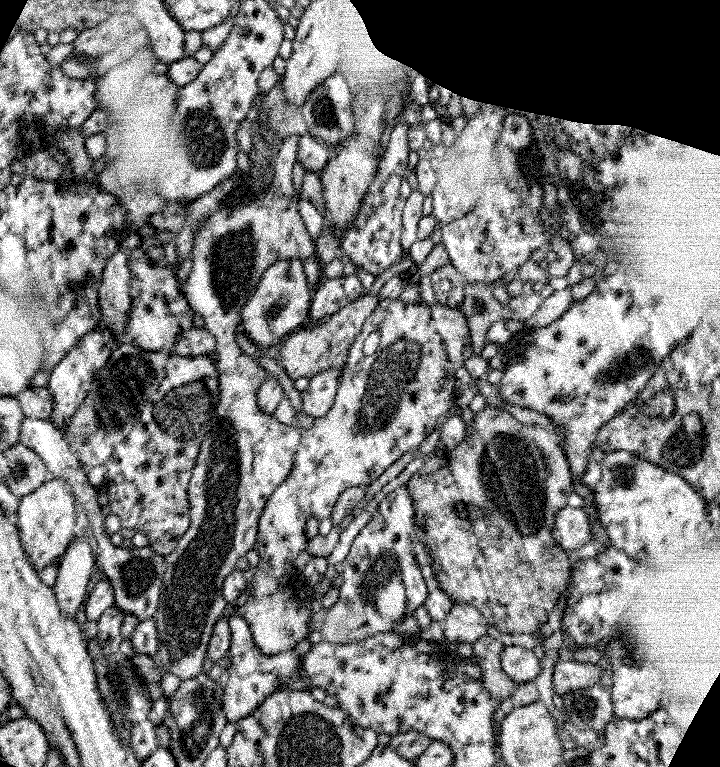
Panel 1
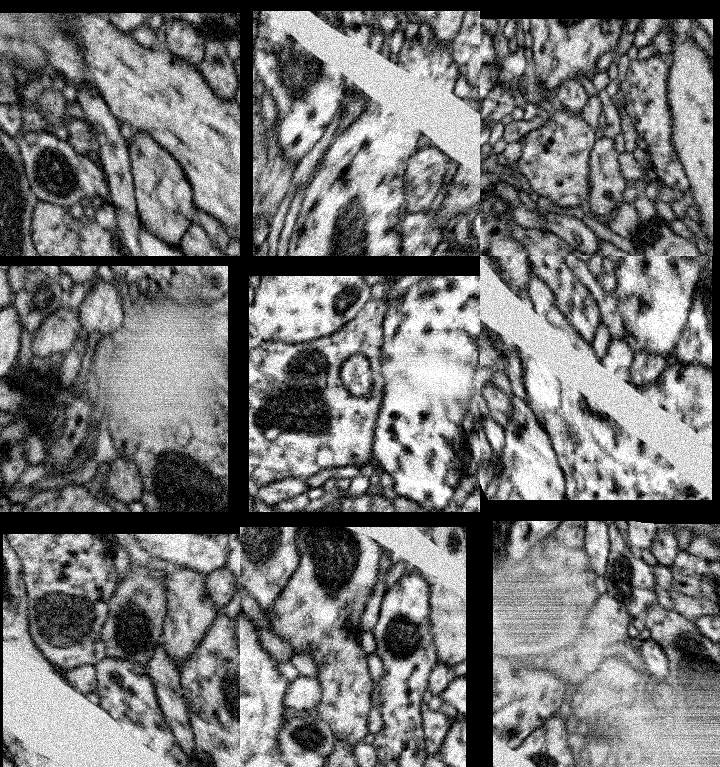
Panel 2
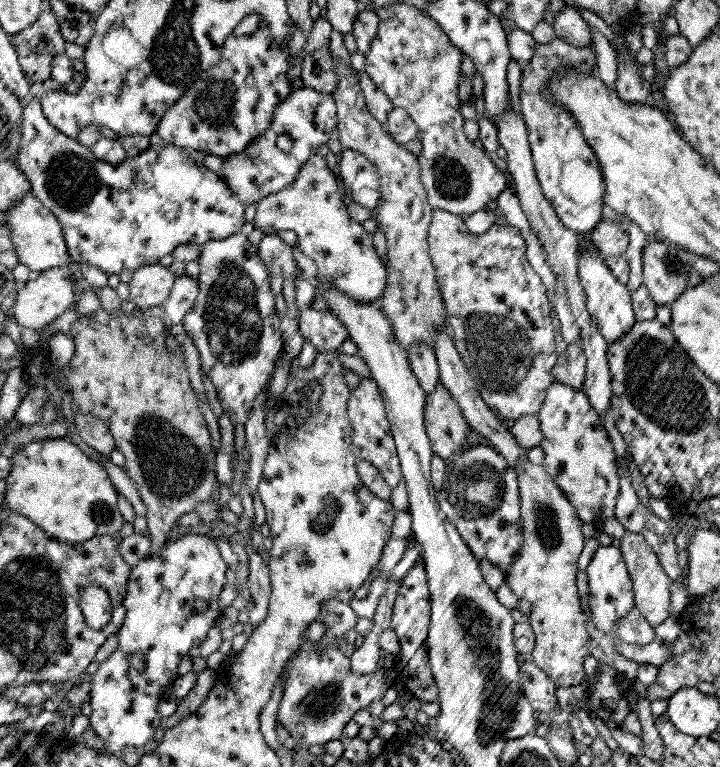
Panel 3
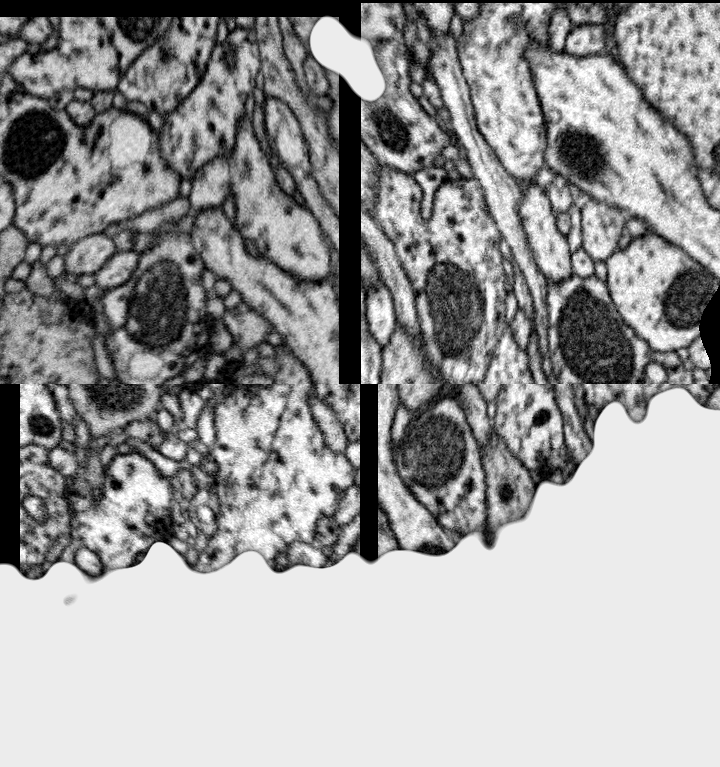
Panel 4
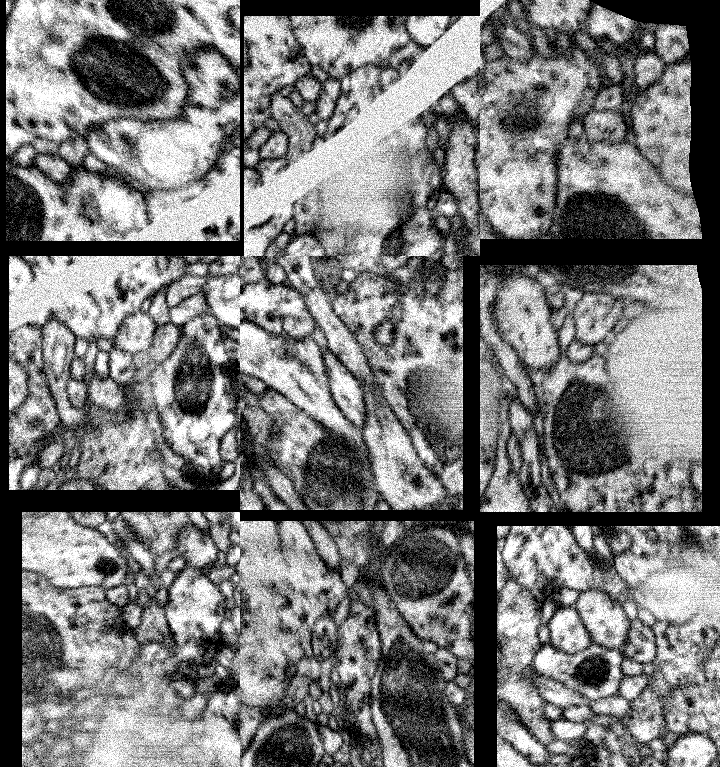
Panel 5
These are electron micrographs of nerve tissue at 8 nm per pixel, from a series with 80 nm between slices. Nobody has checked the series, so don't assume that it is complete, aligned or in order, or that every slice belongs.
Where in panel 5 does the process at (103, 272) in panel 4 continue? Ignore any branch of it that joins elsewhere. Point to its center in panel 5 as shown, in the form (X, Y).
(165, 339)

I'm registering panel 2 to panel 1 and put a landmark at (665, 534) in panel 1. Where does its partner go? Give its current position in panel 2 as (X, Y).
(279, 295)

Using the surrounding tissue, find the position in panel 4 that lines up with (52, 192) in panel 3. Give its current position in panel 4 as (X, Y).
(12, 153)

